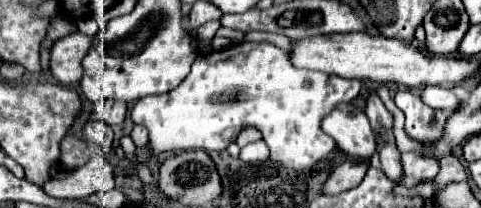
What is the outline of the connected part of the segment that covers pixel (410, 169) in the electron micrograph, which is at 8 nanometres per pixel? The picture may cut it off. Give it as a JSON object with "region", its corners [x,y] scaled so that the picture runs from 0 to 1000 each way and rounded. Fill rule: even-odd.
{"region":[[[846,731],[834,750],[838,769],[838,817],[842,817],[842,894],[863,894],[871,885],[879,856],[904,856],[904,837],[913,827],[909,808],[909,769],[904,760],[879,760],[875,740],[863,731]]]}

